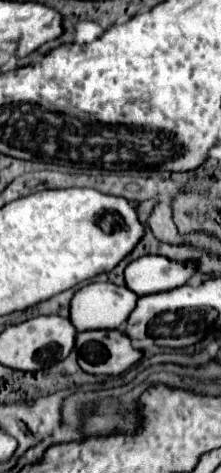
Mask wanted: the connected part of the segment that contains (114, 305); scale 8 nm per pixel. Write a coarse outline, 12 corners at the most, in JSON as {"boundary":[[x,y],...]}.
{"boundary":[[112,282],[82,286],[70,302],[78,332],[120,330],[138,296]]}

